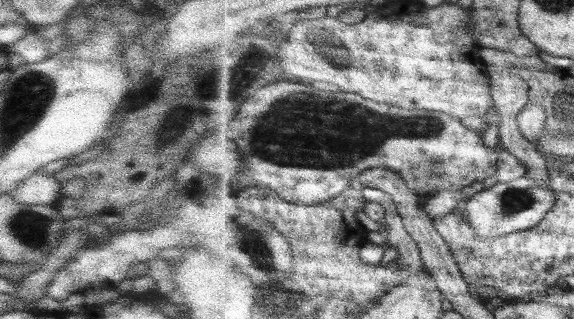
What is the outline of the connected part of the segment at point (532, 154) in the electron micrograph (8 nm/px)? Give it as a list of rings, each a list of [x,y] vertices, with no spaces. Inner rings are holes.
[[[492,72],[491,88],[493,89],[493,101],[496,105],[497,114],[500,115],[499,148],[513,153],[518,159],[525,161],[525,164],[529,167],[529,172],[526,174],[528,179],[533,179],[538,185],[551,186],[551,173],[547,156],[538,150],[532,141],[526,139],[519,124],[519,116],[531,102],[531,85],[529,81],[526,81],[526,78],[520,75],[514,75],[514,73],[510,72]]]

